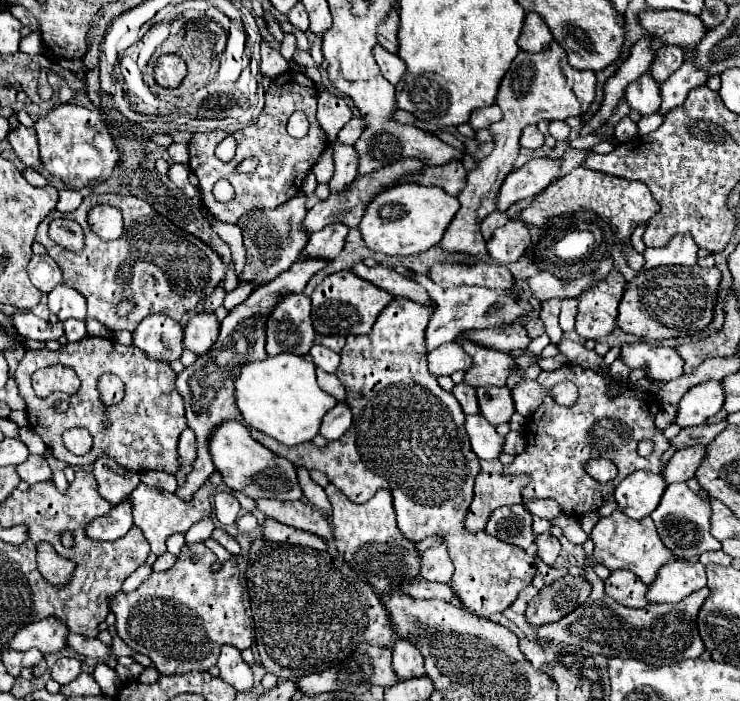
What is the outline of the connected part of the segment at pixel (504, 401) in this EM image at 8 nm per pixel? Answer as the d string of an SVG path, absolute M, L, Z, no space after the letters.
M482 387L476 391L480 403L480 415L484 415L492 425L508 423L514 415L514 399L508 387Z

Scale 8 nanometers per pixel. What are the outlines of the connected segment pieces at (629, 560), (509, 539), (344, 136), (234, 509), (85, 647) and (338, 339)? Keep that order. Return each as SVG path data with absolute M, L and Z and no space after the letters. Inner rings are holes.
M616 509L610 517L604 517L604 519L600 519L596 523L596 527L592 529L590 537L596 543L594 559L598 563L608 567L610 571L614 571L614 569L628 569L628 571L636 573L642 579L642 583L646 583L646 585L654 583L654 579L658 575L658 569L662 565L678 561L678 557L658 537L654 521L650 517L634 521L634 519L626 517L622 511Z
M524 505L498 507L486 523L486 533L520 549L528 549L536 539L532 531L532 513Z
M352 117L352 119L350 119L350 121L340 129L340 133L338 133L336 141L346 143L346 145L354 145L354 143L356 143L356 139L360 137L362 129L364 129L364 121L362 121L362 119L358 119L358 117Z
M216 493L214 495L216 517L222 525L232 525L240 515L240 503L234 493Z
M70 633L68 645L70 645L76 653L86 655L86 657L94 657L94 659L106 663L106 665L112 667L112 669L116 669L116 665L118 665L116 657L112 655L112 649L110 649L108 645L104 645L98 637L96 637L96 639L90 639L90 637L84 637L84 635L74 635L74 633Z
M324 335L324 337L320 337L320 343L330 347L332 351L340 353L340 349L344 347L344 337L342 335Z

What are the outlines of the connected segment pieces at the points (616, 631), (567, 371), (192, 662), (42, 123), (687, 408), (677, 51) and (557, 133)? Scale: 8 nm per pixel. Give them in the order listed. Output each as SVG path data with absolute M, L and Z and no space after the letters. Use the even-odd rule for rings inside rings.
M584 565L584 569L586 581L592 585L588 601L560 621L538 627L536 641L540 645L546 641L566 643L590 649L590 653L600 653L604 657L632 657L650 665L674 665L684 659L696 659L704 653L696 619L704 601L712 593L708 587L694 591L680 603L650 603L644 609L630 609L604 593L604 581L592 571L590 565Z
M564 365L554 373L542 371L538 375L538 383L546 389L552 389L560 381L570 381L578 387L578 401L572 407L562 407L552 399L552 395L546 395L536 413L526 421L526 451L516 455L516 459L504 467L504 473L528 473L532 477L532 481L526 485L526 491L522 491L524 505L538 499L554 499L562 513L570 517L582 517L586 513L598 511L604 499L614 495L618 485L616 481L598 483L586 475L582 467L588 459L610 459L618 467L618 479L624 479L634 471L662 473L662 455L670 447L670 441L654 425L660 403L652 393L624 387L620 395L608 395L612 379L580 365ZM642 439L652 439L656 443L656 449L650 457L640 457L636 453L636 445Z
M198 543L198 545L186 545L186 547L182 549L180 557L178 557L178 563L176 563L172 569L160 571L160 573L154 571L154 573L150 575L150 579L144 581L136 591L132 591L132 593L122 593L122 591L120 591L120 593L116 593L116 595L110 597L110 609L112 609L112 613L116 615L116 629L118 629L118 635L120 635L136 653L148 655L148 657L154 661L156 669L158 669L162 675L188 673L188 671L206 671L206 669L210 669L210 667L214 665L214 661L218 659L222 645L234 645L234 647L238 647L240 651L242 651L242 649L248 649L248 647L252 645L252 625L250 625L250 619L248 619L246 609L244 609L244 603L242 603L242 585L240 585L238 563L236 563L236 559L230 559L230 561L224 561L218 571L212 571L212 565L214 565L214 563L216 563L216 555L214 555L206 545L202 545L202 543Z
M64 103L50 109L46 117L38 119L34 129L38 133L40 161L44 169L72 189L84 189L104 183L118 163L118 149L108 125L98 111L90 111L74 103Z
M718 381L700 383L680 399L676 425L684 429L706 423L708 417L716 415L722 409L722 403L724 403L724 391Z
M664 45L656 51L656 59L650 67L650 75L656 83L664 83L684 63L684 51L680 47Z
M552 121L550 123L550 135L556 139L556 141L564 141L570 133L570 127L564 123L564 121Z

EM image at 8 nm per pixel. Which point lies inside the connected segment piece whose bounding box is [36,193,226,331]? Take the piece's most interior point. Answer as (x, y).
(165, 270)

